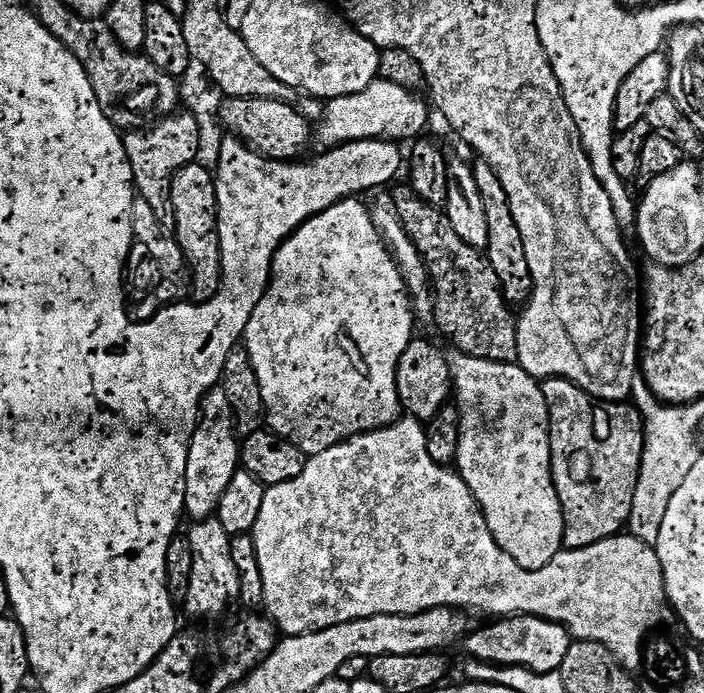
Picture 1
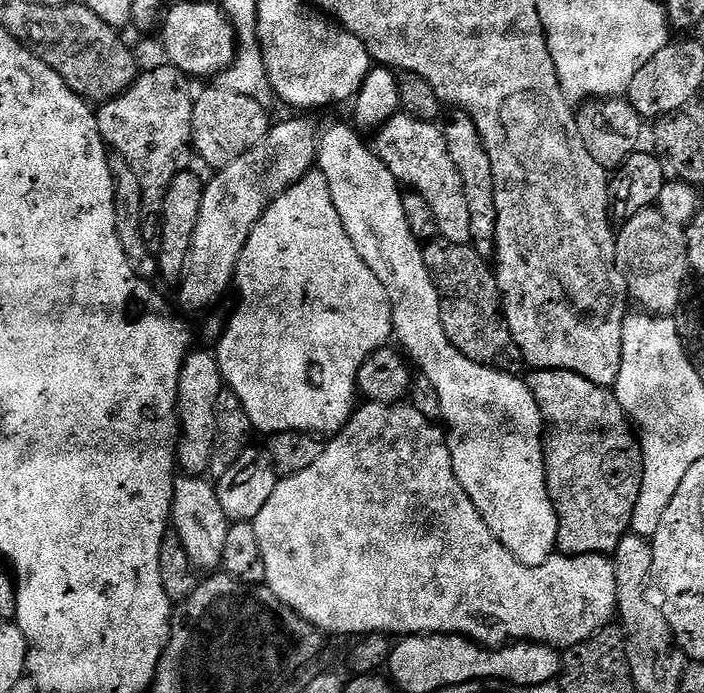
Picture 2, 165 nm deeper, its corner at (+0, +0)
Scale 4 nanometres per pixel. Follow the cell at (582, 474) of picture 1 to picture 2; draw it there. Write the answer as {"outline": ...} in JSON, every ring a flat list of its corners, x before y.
{"outline":[[541,368,529,373,526,383,538,402,546,429,543,435,544,473,560,527,557,549,566,556,615,553,624,536,629,535,634,506,642,487,644,464,637,433,612,388,603,388,578,374,557,368]]}

